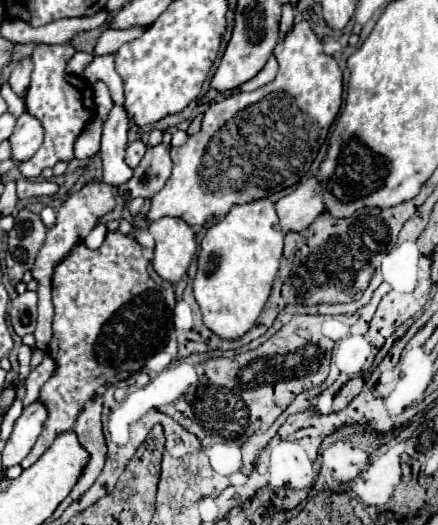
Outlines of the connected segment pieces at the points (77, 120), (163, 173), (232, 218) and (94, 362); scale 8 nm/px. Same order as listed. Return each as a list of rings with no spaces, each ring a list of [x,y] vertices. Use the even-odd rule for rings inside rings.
[[[71,43],[63,45],[37,45],[31,53],[33,61],[33,73],[31,73],[31,87],[25,96],[25,107],[29,115],[41,121],[45,139],[43,145],[37,149],[37,153],[19,165],[21,177],[33,179],[37,177],[45,167],[53,167],[59,161],[71,161],[73,159],[73,145],[85,125],[95,117],[95,103],[93,103],[93,89],[91,83],[85,77],[69,75],[65,71],[65,65],[73,57],[75,47]],[[67,105],[67,115],[65,115]]]
[[[157,145],[149,149],[147,155],[141,159],[139,167],[135,167],[133,179],[119,187],[119,195],[125,201],[131,201],[135,197],[149,199],[161,191],[169,175],[171,175],[169,151],[163,145]]]
[[[259,199],[235,205],[201,241],[193,291],[205,325],[221,339],[243,337],[255,325],[269,299],[285,239],[285,233],[275,231],[275,223],[277,213],[273,201]]]
[[[115,231],[107,233],[99,249],[77,243],[53,269],[55,319],[49,355],[57,367],[37,397],[47,409],[47,421],[31,453],[21,461],[23,469],[51,447],[55,435],[75,427],[77,415],[99,387],[141,371],[145,361],[167,345],[173,331],[175,291],[153,271],[151,261],[153,249]]]

